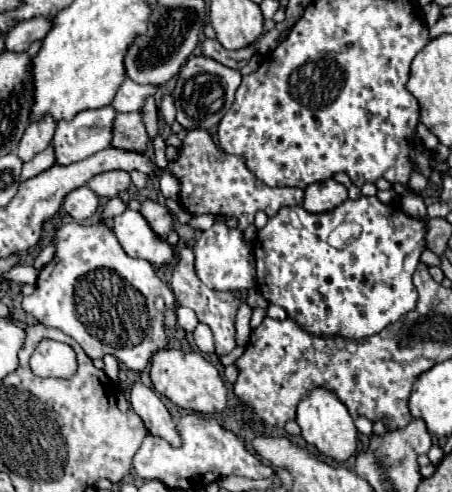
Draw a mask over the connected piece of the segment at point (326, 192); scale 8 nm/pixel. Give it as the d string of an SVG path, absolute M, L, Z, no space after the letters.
M325 180L305 188L303 208L307 212L329 212L347 200L347 188L341 182Z

